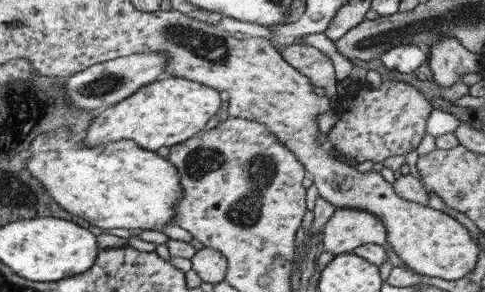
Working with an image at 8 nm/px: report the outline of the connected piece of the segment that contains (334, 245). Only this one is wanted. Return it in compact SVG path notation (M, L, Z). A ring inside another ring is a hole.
M338 208L323 226L321 246L323 252L333 256L351 253L362 244L386 244L383 224L369 212L355 208Z

